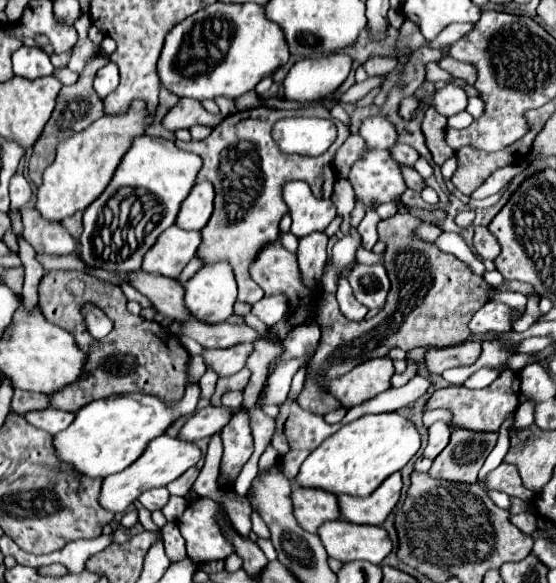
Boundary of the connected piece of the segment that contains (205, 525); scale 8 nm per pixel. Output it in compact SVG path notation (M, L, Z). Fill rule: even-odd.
M199 497L193 499L177 519L177 527L187 545L187 555L197 565L227 559L233 553L233 545L221 535L221 529L215 523L217 509L219 503Z

